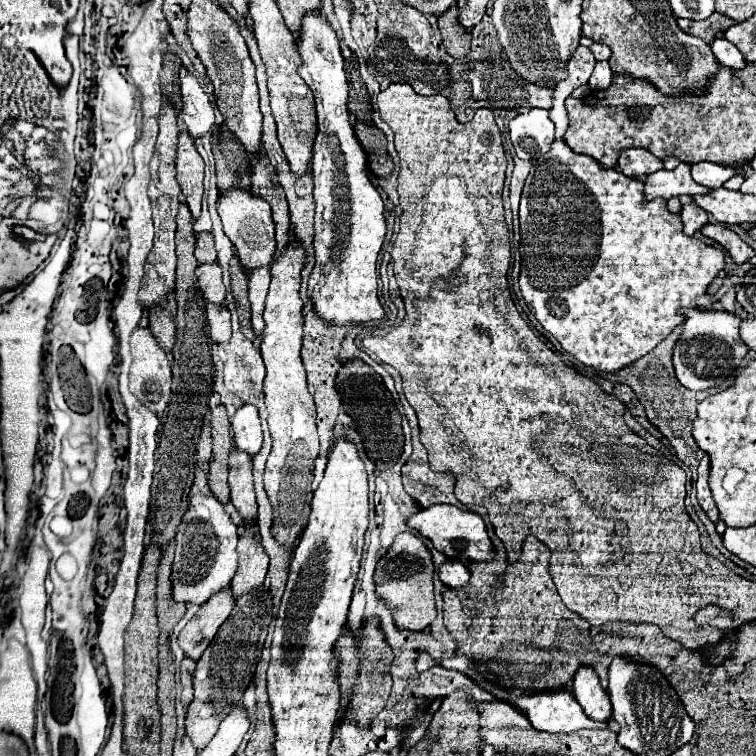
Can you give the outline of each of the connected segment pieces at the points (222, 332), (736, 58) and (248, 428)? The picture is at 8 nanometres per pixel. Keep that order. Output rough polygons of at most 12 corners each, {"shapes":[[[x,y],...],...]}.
{"shapes":[[[209,303],[213,341],[231,337],[231,315],[225,307]],[[723,37],[711,43],[713,55],[725,67],[741,69],[743,55]],[[241,405],[231,417],[237,449],[261,449],[259,411]]]}

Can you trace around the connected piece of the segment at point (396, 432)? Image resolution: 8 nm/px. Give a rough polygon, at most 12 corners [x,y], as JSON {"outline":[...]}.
{"outline":[[361,359],[343,363],[335,389],[365,453],[395,465],[401,415]]}

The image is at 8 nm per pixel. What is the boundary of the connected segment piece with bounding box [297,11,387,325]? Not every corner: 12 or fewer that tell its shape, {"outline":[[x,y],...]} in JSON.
{"outline":[[301,19],[315,97],[315,269],[335,325],[381,319],[383,199],[347,109],[339,39]]}

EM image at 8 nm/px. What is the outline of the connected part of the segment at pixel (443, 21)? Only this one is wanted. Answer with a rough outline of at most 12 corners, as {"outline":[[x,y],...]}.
{"outline":[[457,7],[437,21],[445,51],[465,57],[471,33],[457,21]]}

